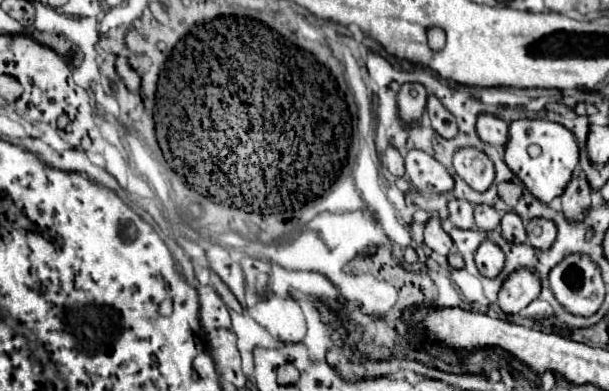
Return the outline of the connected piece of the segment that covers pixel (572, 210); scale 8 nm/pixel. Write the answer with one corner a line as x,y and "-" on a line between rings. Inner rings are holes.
574,175
562,193
562,211
568,219
580,221
590,207
590,185
584,175

